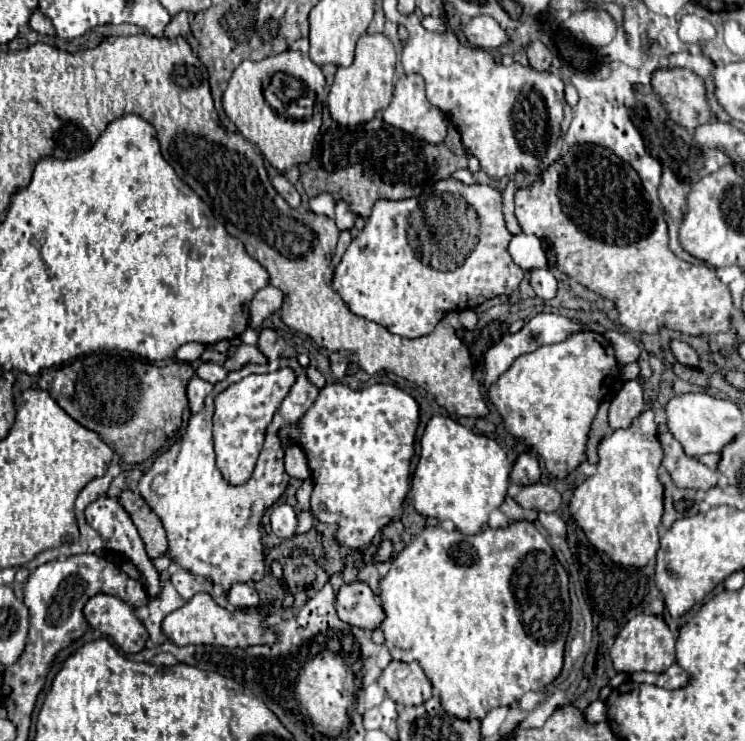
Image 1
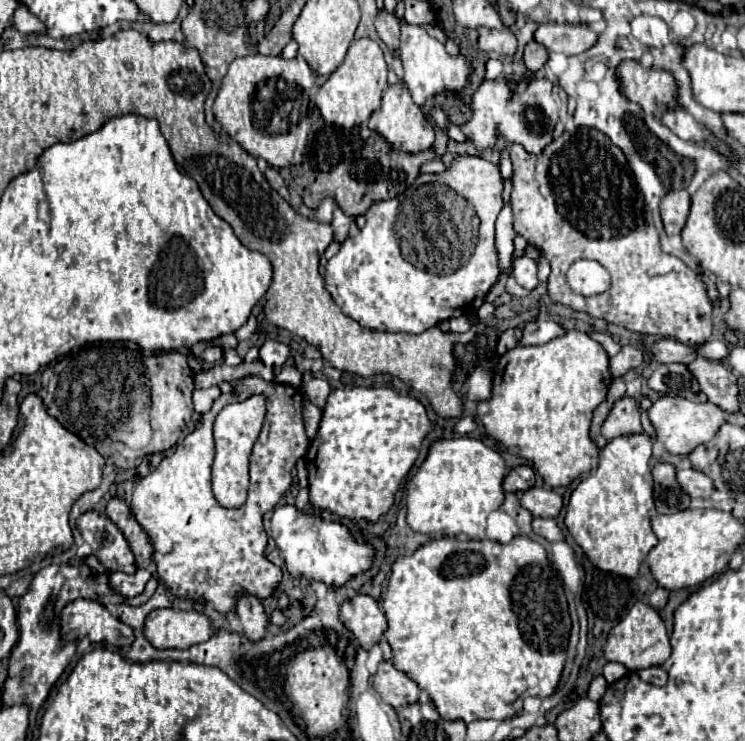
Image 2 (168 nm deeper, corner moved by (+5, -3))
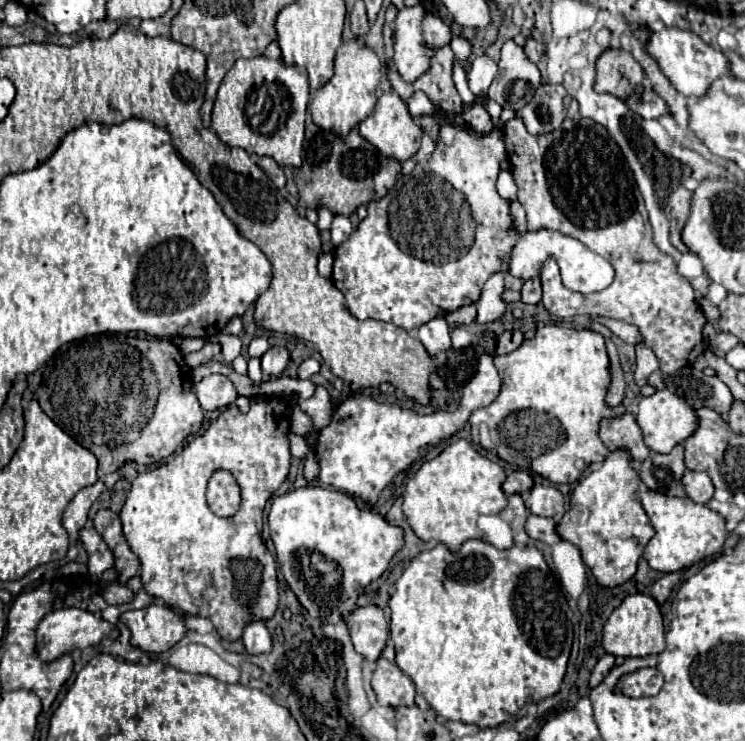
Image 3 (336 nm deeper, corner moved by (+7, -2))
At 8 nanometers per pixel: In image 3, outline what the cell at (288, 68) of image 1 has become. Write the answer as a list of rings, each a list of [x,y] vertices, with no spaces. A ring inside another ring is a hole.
[[[265,56],[237,60],[223,78],[213,106],[213,130],[227,146],[271,156],[279,166],[301,166],[309,82],[305,70]]]

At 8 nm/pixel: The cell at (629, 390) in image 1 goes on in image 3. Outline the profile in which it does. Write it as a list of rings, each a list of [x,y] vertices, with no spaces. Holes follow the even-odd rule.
[[[629,412],[603,420],[599,436],[609,450],[625,450],[633,460],[645,460],[651,454],[643,442],[643,434],[635,422],[635,416]]]

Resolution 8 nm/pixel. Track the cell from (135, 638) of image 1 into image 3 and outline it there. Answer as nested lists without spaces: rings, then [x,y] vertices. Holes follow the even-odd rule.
[[[81,608],[51,610],[43,616],[43,620],[37,626],[35,650],[43,662],[51,662],[51,660],[55,660],[67,652],[73,652],[77,648],[87,648],[87,646],[99,644],[111,630],[113,630],[113,624],[109,624],[101,616],[95,616],[95,614],[81,610]]]

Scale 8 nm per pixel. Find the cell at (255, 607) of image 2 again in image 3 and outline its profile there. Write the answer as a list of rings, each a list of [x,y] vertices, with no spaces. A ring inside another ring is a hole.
[[[251,622],[243,632],[243,644],[247,654],[265,654],[271,650],[271,634],[263,622]]]

